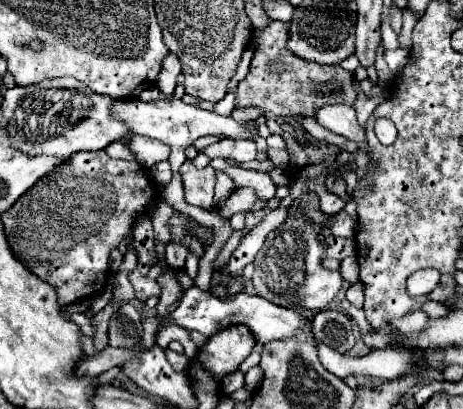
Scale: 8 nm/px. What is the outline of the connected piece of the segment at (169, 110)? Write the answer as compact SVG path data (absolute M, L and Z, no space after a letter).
M127 99L127 101L119 101L113 105L113 115L117 119L121 119L131 133L135 135L143 135L143 137L151 137L151 139L159 139L165 145L171 147L171 155L169 155L169 163L173 167L173 173L187 161L185 157L185 147L193 145L195 139L203 137L203 135L215 135L215 133L223 133L227 137L239 137L239 139L251 139L257 143L259 153L267 151L267 143L263 137L259 137L259 133L249 133L253 129L255 123L237 123L233 117L221 117L213 111L203 111L199 107L187 105L181 99L157 99L157 101L141 101L141 99Z

